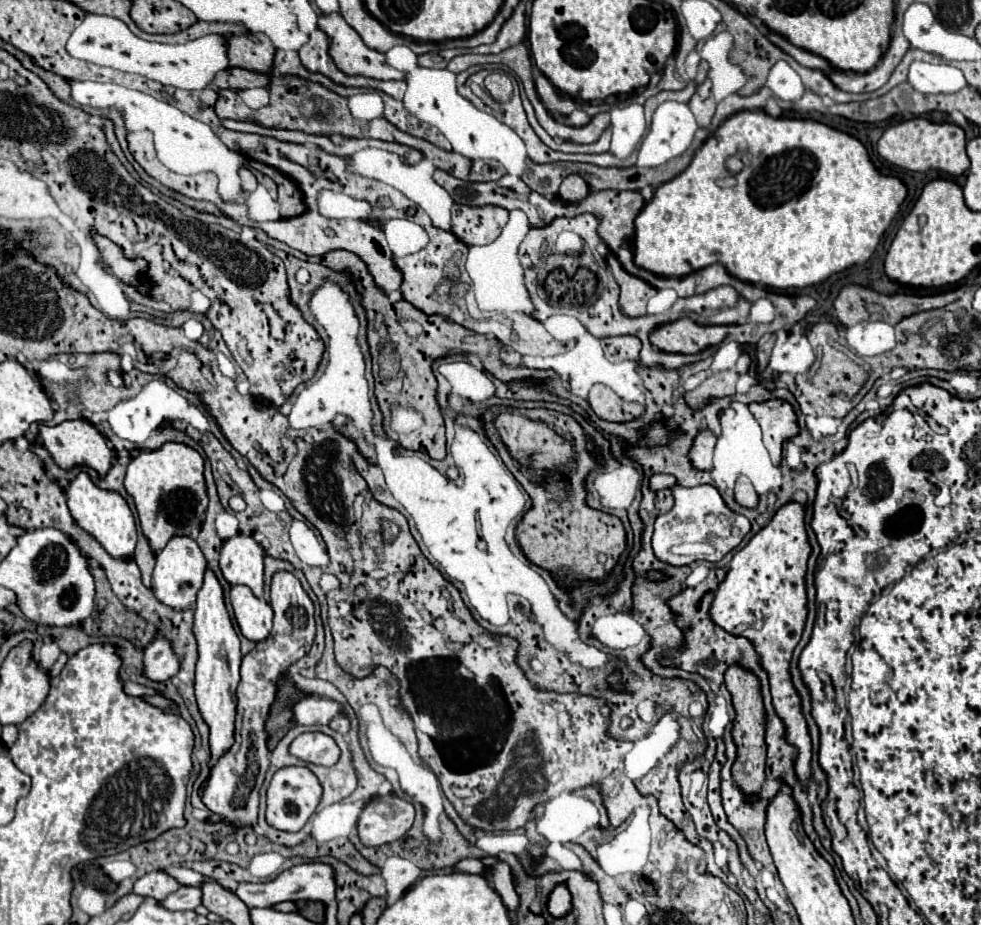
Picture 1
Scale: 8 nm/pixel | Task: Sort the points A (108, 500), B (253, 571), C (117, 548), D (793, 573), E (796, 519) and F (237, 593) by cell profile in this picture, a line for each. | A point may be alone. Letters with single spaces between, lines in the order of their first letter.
A C
B
D E
F

